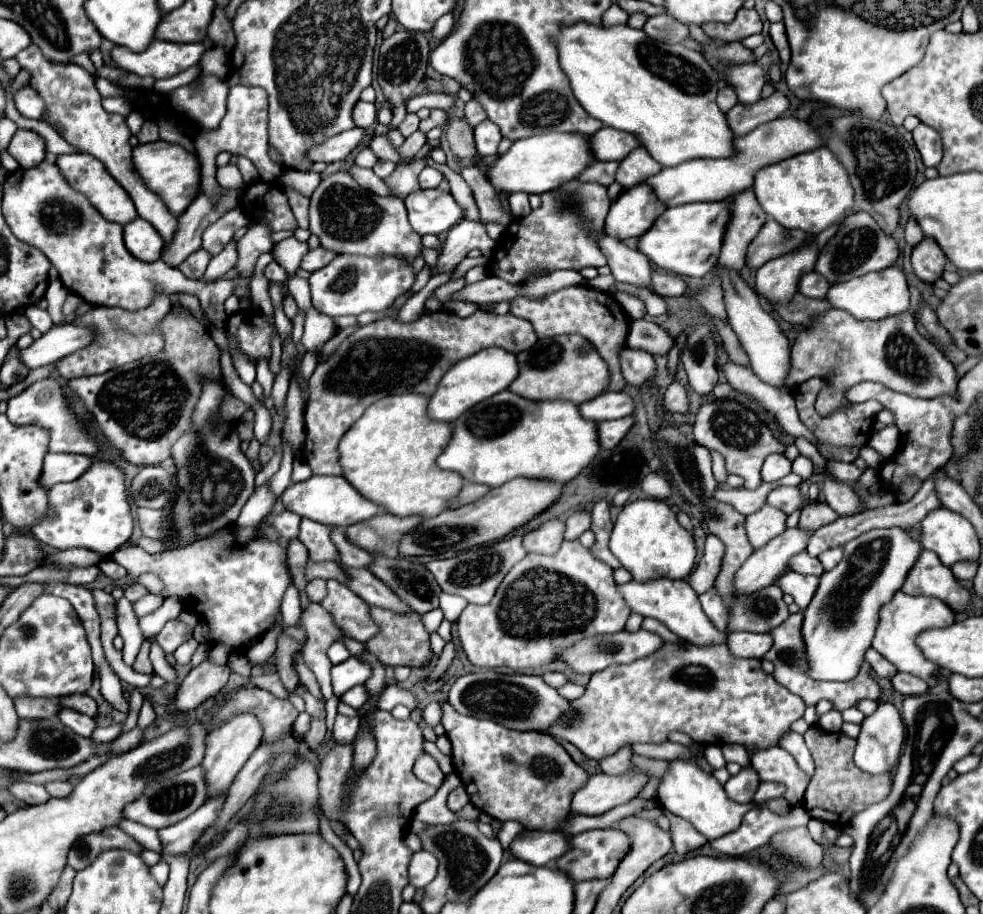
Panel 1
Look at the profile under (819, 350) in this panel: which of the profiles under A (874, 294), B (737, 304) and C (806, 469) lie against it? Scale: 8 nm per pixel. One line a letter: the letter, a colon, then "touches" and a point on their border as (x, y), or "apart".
A: touches (867, 319)
B: touches (790, 364)
C: apart

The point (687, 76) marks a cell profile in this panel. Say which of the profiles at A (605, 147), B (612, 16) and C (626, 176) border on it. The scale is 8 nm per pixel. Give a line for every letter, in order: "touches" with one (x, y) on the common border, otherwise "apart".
A: touches (625, 131)
B: touches (614, 25)
C: touches (652, 156)

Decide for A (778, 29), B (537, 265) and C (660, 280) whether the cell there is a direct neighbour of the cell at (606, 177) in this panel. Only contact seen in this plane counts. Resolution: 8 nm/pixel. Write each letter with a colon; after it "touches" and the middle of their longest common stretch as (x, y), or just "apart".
A: apart
B: touches (591, 182)
C: apart

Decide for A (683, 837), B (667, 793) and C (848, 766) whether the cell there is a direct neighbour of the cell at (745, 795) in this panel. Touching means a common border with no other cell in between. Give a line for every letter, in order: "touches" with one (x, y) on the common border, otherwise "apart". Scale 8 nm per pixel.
A: apart
B: touches (733, 799)
C: apart

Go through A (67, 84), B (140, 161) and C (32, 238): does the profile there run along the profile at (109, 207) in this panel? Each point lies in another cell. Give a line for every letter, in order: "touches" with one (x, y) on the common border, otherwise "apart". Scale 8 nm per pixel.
A: touches (114, 179)
B: apart
C: touches (86, 197)

